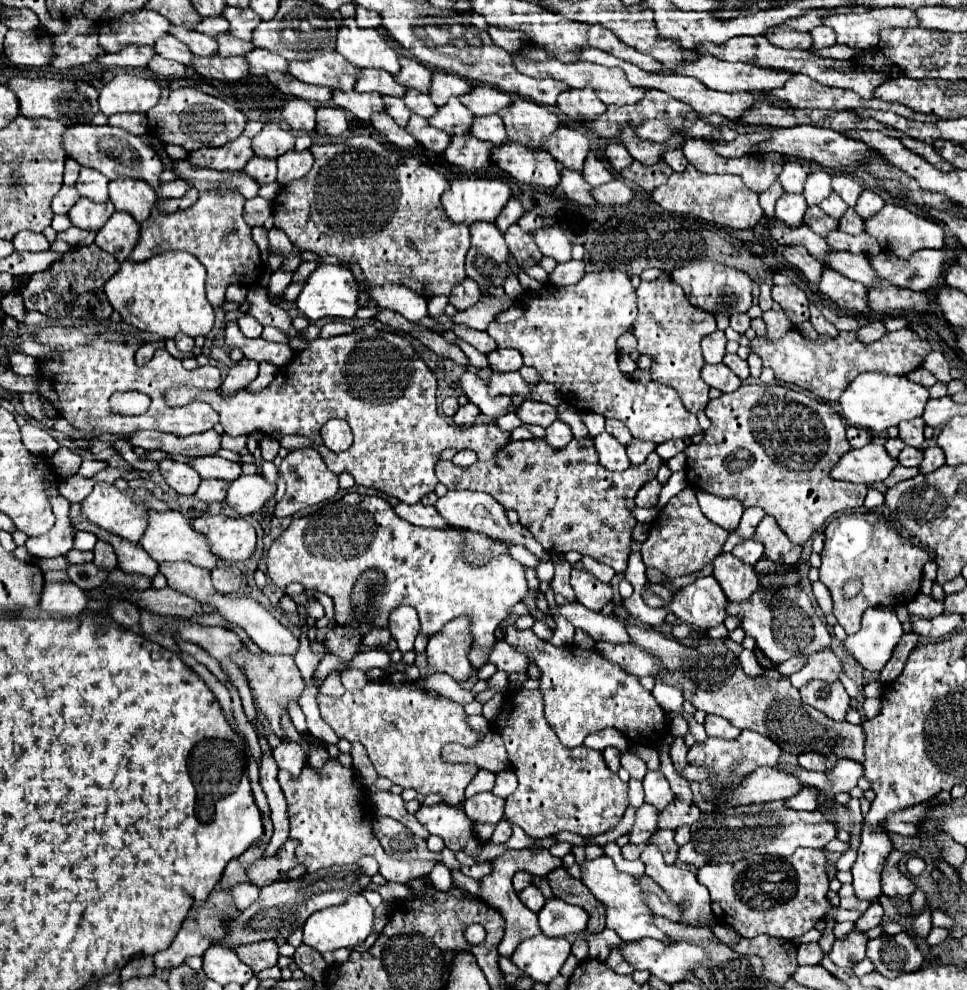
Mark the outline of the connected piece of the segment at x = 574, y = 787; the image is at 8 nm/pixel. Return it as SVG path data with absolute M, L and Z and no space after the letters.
M539 690L507 692L493 728L503 738L511 770L519 778L517 790L505 802L505 816L531 838L553 836L569 830L579 836L597 836L619 824L629 798L627 784L611 772L599 750L587 746L567 748L543 716L543 696Z

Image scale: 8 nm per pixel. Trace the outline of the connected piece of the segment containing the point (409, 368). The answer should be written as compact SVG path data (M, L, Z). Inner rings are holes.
M367 324L355 334L313 340L309 350L295 354L287 366L279 368L271 386L261 392L237 390L223 396L219 390L171 386L165 390L165 398L173 408L187 406L193 400L211 404L229 436L251 434L255 428L275 440L287 434L307 436L331 472L349 472L359 486L375 488L405 504L415 504L435 490L439 480L433 468L445 448L471 448L477 458L485 462L511 442L511 432L501 430L497 424L475 424L469 428L449 426L445 418L437 414L435 388L437 380L433 372L405 338ZM365 416L373 416L373 424L379 420L377 428L365 426ZM331 418L347 420L353 430L353 444L347 452L335 454L319 444L319 430ZM369 430L377 430L381 448L369 438L373 434Z

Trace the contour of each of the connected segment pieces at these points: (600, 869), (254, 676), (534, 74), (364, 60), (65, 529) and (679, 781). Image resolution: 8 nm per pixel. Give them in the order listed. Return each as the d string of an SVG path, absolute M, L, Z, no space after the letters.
M609 856L585 860L581 864L581 882L605 906L605 926L615 930L623 942L635 942L635 940L641 940L647 936L655 938L655 940L663 940L663 942L667 940L659 928L649 924L649 916L653 916L653 912L643 904L643 892L639 888L639 884L633 880L631 874L619 872Z
M263 652L263 658L255 656L255 654L249 654L247 658L247 666L245 666L245 674L249 678L249 686L255 694L255 702L257 702L257 710L269 720L273 732L285 740L285 734L283 734L283 728L279 724L279 718L281 718L281 710L287 710L287 702L289 698L299 698L305 684L301 680L301 674L295 666L295 662L289 658L289 656L273 656L273 654L265 654Z
M511 52L511 58L513 58L513 66L525 74L525 76L531 76L531 78L553 78L553 80L561 80L561 82L567 82L571 88L585 88L585 86L591 86L595 92L598 93L600 100L606 104L615 104L617 106L625 106L625 104L635 104L637 100L645 98L645 88L637 88L637 86L631 86L625 78L625 72L621 68L605 68L605 66L597 66L593 62L577 62L577 64L563 64L559 62L557 58L551 58L547 62L541 62L541 64L533 64L529 60L525 60L519 52Z
M341 20L335 50L357 68L379 68L395 74L399 70L397 52L379 36L377 30L359 28L355 20Z
M45 480L45 488L49 492L47 496L51 500L51 508L57 510L55 526L47 534L29 538L25 546L35 558L65 556L73 548L75 538L75 528L69 522L69 500L59 494L55 480Z
M671 734L663 740L662 746L658 749L661 758L661 772L665 774L665 778L671 784L671 790L675 794L675 800L669 804L669 808L665 808L659 816L659 828L671 828L675 830L677 826L691 826L693 822L699 819L701 811L693 804L693 796L689 790L689 784L683 776L677 774L677 770L673 768L673 764L669 762L669 748L673 743Z

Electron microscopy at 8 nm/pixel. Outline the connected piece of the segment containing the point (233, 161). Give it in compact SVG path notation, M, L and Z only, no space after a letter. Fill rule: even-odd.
M239 136L231 144L225 144L225 146L219 146L219 148L195 150L189 156L193 166L205 166L205 168L227 170L227 172L243 170L247 160L251 160L251 158L253 158L251 138L247 138L247 136Z

